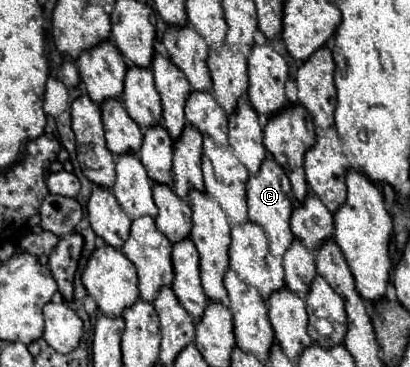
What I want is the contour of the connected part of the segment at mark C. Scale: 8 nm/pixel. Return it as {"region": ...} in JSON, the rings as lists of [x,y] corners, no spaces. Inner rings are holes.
{"region":[[[267,157],[263,161],[263,165],[259,167],[257,175],[249,177],[247,205],[249,205],[249,221],[263,227],[263,231],[267,233],[267,239],[269,239],[269,251],[275,257],[281,257],[293,241],[293,233],[289,229],[289,217],[291,217],[295,199],[293,199],[293,189],[291,189],[289,177],[285,175],[285,169],[273,157]]]}

